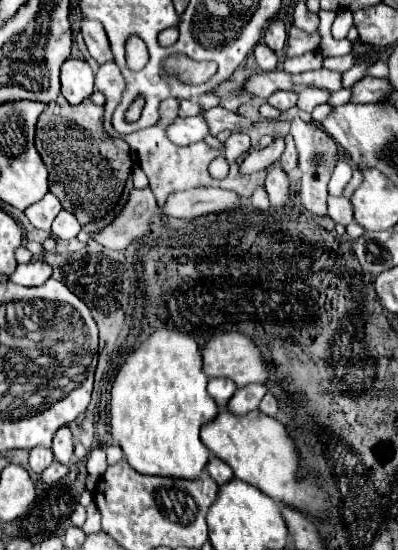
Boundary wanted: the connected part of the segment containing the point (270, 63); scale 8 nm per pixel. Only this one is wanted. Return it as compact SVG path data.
M264 42L256 44L254 56L256 56L256 62L258 62L258 66L260 66L262 70L276 70L278 58L276 58L276 54L274 54L270 48L266 48Z

